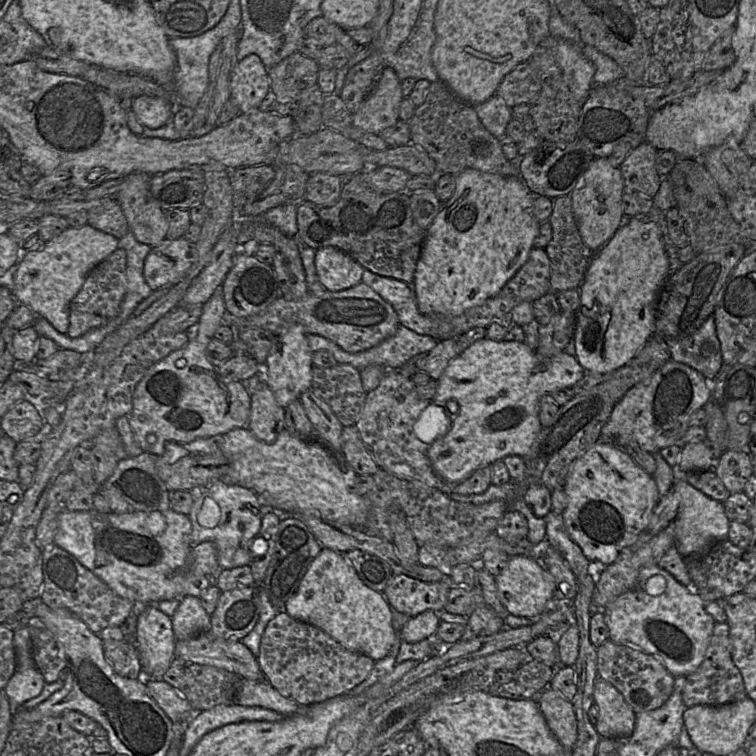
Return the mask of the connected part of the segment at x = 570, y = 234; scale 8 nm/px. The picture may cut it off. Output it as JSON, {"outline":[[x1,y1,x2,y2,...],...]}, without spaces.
{"outline":[[570,195,559,196,553,201,553,211,549,217,552,226,552,238,545,249,551,262,549,292,558,294,567,289,580,289,594,253,584,244,579,234]]}

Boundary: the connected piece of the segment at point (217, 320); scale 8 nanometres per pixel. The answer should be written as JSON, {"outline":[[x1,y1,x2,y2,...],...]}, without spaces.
{"outline":[[221,285,203,305,189,342,157,362,136,386,128,418,135,439,144,452,160,456,167,442,189,443,248,427,251,394,242,381,224,378,219,367,215,367,207,357,208,343,227,315]]}

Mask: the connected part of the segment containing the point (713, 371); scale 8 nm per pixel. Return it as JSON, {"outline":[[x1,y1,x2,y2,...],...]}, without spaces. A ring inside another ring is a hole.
{"outline":[[714,313,693,334,664,340,670,349,672,360,690,366,708,381,712,381,725,364]]}

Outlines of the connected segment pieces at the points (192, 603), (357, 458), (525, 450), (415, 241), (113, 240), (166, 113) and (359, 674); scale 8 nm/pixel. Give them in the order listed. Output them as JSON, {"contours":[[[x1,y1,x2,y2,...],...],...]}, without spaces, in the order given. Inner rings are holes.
{"contours":[[[185,596,172,618,172,627,176,640,186,640,207,632,211,625,211,615,203,608,200,598]],[[355,425,343,426,341,451,357,475,373,475,379,469]],[[487,337,481,338,473,342,469,347,463,350,459,355,451,359,444,369,442,375,437,379,437,390,431,402,445,409,449,400,457,402,459,408,454,421,448,432,441,438,430,444,427,454,432,467,436,474,448,483,458,483,466,479,471,473,479,468,491,466,495,461,502,460,508,455,518,455,526,457,532,450,533,445,538,439,542,425,539,418,540,407,543,402,553,401,550,394,562,388,572,388,584,375,584,368,579,364,575,356,569,355,565,351,558,353,552,357,544,357,537,352,533,352,524,342,492,340]],[[362,172,344,179,340,198,331,207,323,207,304,199,297,206,298,237,304,245,316,249,333,246,353,257,364,269,375,274,413,284,414,274,425,238,425,232,416,222,410,206,410,197,402,192,379,193,362,181]],[[89,223,82,227,69,226,45,242,40,249,24,251,18,264,3,283,10,286,18,304,27,306,36,316,44,317,57,331,66,334,69,328,71,301,82,288,88,273,119,247,119,240,116,236,98,230]],[[141,95,133,98,132,110,144,127,160,128,173,117,173,106,161,97]],[[279,611,268,623,257,661,272,687,299,706,347,695,367,678,375,664,370,657,345,649,321,629,297,621,285,611]]]}

